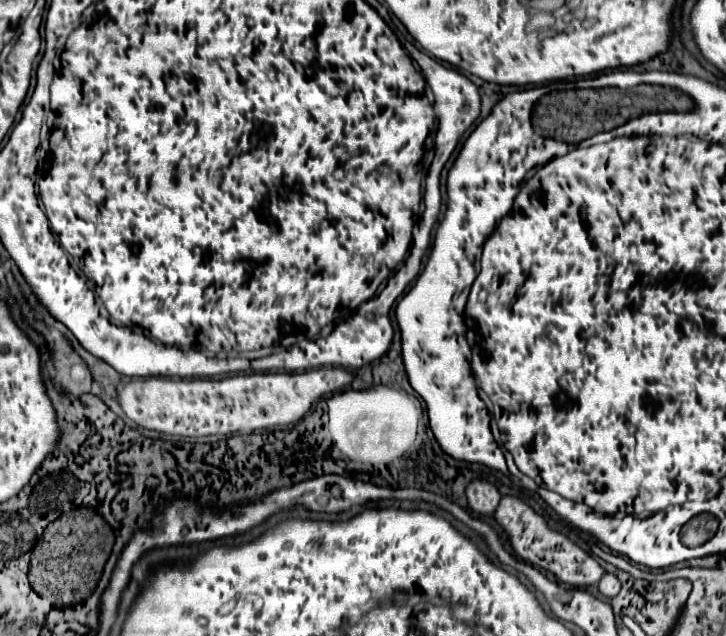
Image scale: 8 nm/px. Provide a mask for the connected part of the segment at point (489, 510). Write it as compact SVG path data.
M474 479L466 487L466 497L470 507L480 515L492 515L496 509L496 503L500 501L498 489L486 479Z

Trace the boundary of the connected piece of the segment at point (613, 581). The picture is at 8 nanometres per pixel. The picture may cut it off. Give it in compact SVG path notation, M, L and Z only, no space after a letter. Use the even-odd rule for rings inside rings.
M604 573L604 577L602 577L600 583L598 583L598 589L600 589L600 593L602 593L604 597L614 597L614 595L618 595L618 591L620 591L620 581L618 581L618 577L612 575L612 573Z

